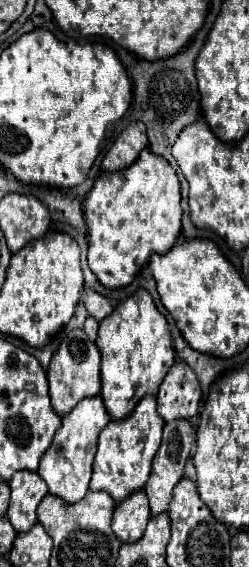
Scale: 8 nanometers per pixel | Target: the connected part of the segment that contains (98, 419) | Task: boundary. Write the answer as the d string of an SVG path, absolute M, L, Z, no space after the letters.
M90 396L88 400L82 400L66 416L62 416L62 426L56 432L50 448L44 452L38 468L38 474L46 480L50 494L66 500L68 504L74 504L86 496L92 476L92 462L96 454L96 440L100 430L108 422L110 422L110 414L106 412L104 400L100 396L94 398Z

